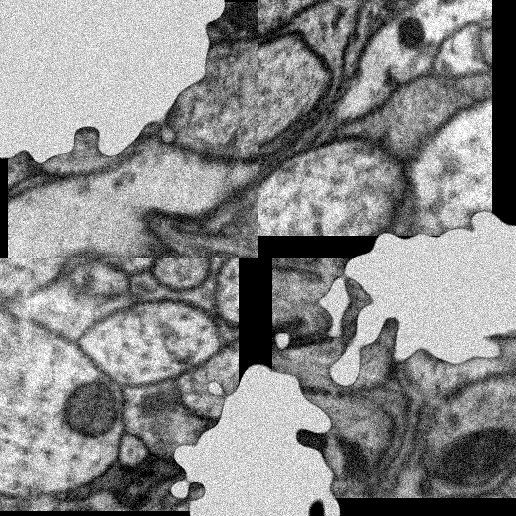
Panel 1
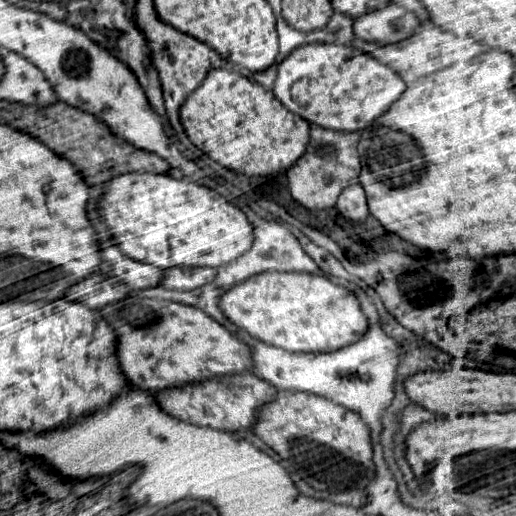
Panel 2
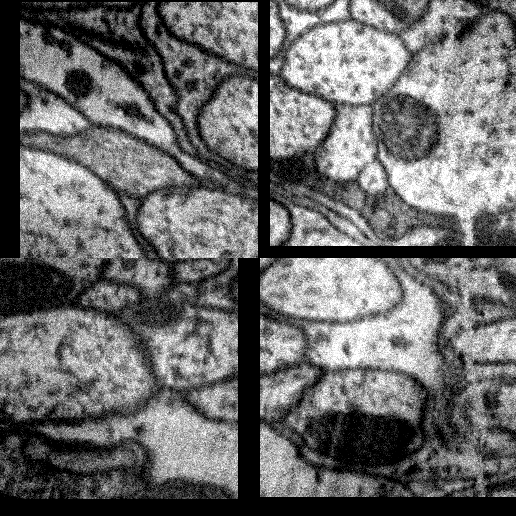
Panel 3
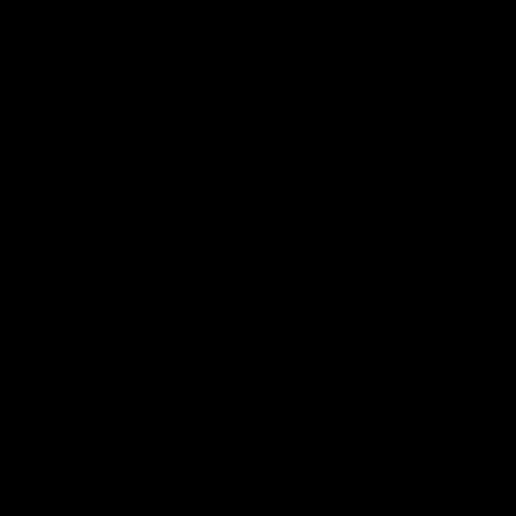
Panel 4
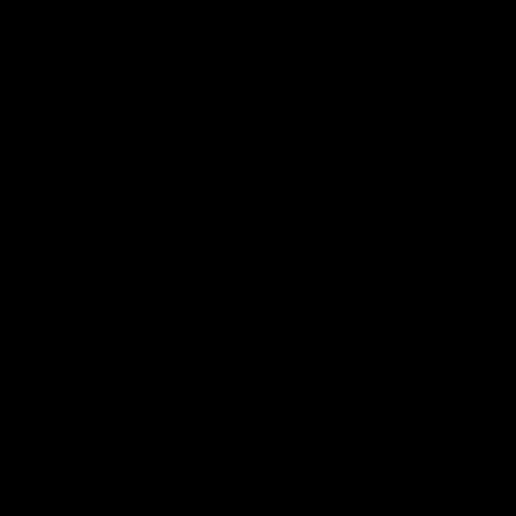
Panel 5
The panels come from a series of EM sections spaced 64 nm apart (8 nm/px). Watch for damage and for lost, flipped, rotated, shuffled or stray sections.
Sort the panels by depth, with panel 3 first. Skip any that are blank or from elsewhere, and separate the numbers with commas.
3, 2, 1

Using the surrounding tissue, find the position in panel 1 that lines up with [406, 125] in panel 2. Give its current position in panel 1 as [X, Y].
[77, 379]

